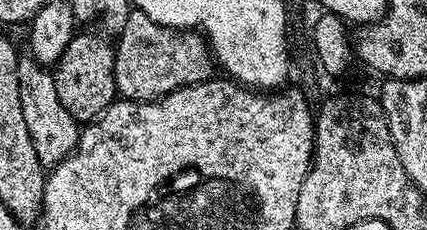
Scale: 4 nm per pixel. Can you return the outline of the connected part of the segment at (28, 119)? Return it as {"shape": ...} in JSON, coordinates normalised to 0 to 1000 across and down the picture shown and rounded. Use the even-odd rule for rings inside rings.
{"shape":[[[73,239],[44,243],[40,339],[47,348],[52,509],[59,513],[61,561],[68,565],[68,596],[75,600],[77,652],[87,652],[87,687],[101,713],[103,735],[131,730],[159,670],[176,652],[190,570],[187,526],[176,522],[171,496],[162,496],[162,478],[152,478],[152,461],[143,461],[143,426],[133,426],[126,326],[103,283],[89,278]]]}

